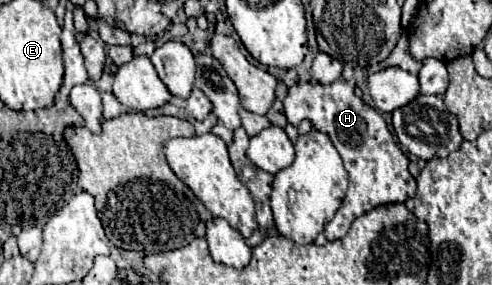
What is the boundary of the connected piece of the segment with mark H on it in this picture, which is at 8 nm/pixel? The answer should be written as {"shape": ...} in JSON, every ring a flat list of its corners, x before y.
{"shape":[[335,81,333,85,319,83,297,83,289,89,283,101,287,121,299,125,303,119,311,119,313,127,327,133,337,147,345,169,349,173,347,195,337,209,335,217,325,227,325,237,329,241,345,237,351,223,363,213,385,205,385,203,405,203,415,197,417,183,409,173,409,159,395,143,385,119,367,103,363,103,355,93,353,85,347,81]]}

